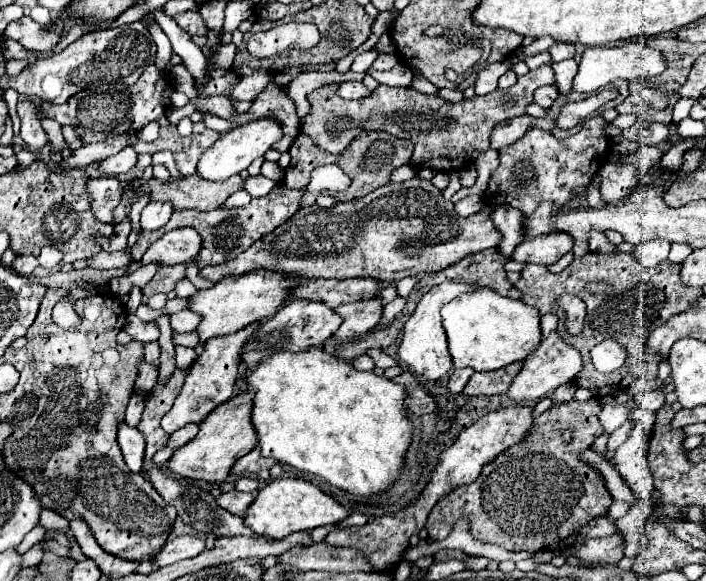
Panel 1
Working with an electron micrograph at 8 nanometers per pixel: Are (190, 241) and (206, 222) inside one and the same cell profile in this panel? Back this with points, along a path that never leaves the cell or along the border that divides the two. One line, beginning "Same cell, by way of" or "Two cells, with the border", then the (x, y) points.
Two cells, with the border (169, 231), (183, 227), (192, 227), (199, 233), (201, 236), (201, 250), (197, 253), (194, 260)

